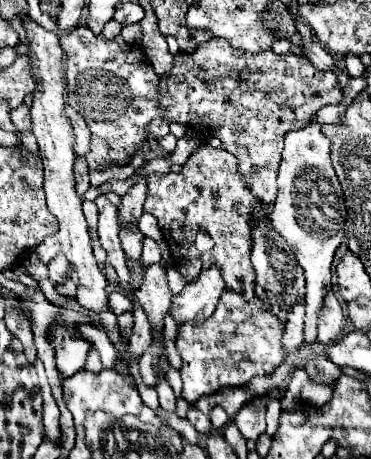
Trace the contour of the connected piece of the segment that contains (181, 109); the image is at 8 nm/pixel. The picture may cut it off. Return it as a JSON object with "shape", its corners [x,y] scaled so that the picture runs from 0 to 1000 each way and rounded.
{"shape":[[[571,83],[561,92],[534,96],[534,105],[518,118],[501,118],[501,113],[480,113],[474,118],[464,157],[431,174],[431,205],[426,205],[426,214],[431,214],[431,231],[442,231],[442,244],[447,244],[442,261],[447,266],[485,266],[485,270],[539,288],[544,296],[582,296],[582,301],[593,301],[604,327],[615,327],[620,336],[631,336],[642,344],[642,375],[652,379],[652,388],[658,388],[663,405],[674,410],[679,427],[706,436],[706,440],[739,440],[744,436],[744,418],[749,418],[744,414],[744,379],[749,379],[749,353],[755,353],[755,336],[760,336],[760,301],[765,301],[765,292],[776,283],[809,283],[809,279],[830,275],[841,248],[852,248],[868,231],[922,222],[922,192],[911,183],[906,161],[857,153],[830,126],[809,126],[809,122],[792,122],[792,118],[744,118],[733,109],[717,109],[717,113],[701,113],[701,118],[658,118],[658,113],[615,100],[615,92],[604,92],[604,83]]]}

